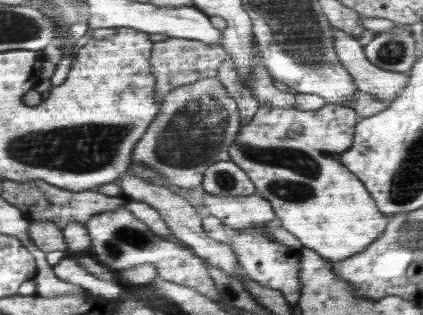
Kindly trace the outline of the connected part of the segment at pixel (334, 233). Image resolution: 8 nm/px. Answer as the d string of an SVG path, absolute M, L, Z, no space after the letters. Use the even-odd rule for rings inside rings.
M264 103L264 107L258 107L258 111L256 111L254 117L250 119L250 123L246 123L244 127L240 125L238 133L236 133L236 139L234 139L234 143L232 143L228 149L230 161L236 163L238 167L241 167L242 170L248 174L248 178L250 178L250 181L256 186L257 194L272 204L275 221L284 229L290 231L292 235L295 235L303 247L313 249L318 255L329 261L344 261L344 259L360 253L360 251L366 249L370 243L374 243L374 239L376 239L378 235L382 235L382 231L385 230L388 221L390 221L390 216L384 215L377 208L376 202L374 202L374 199L370 196L370 192L364 187L364 182L360 181L356 175L348 170L339 159L342 152L350 149L354 137L355 124L358 123L359 119L352 108L342 106L340 103L326 103L322 108L314 111L300 111L294 107L278 107L278 109L272 107L272 109L270 109L270 107L266 107L266 103Z

